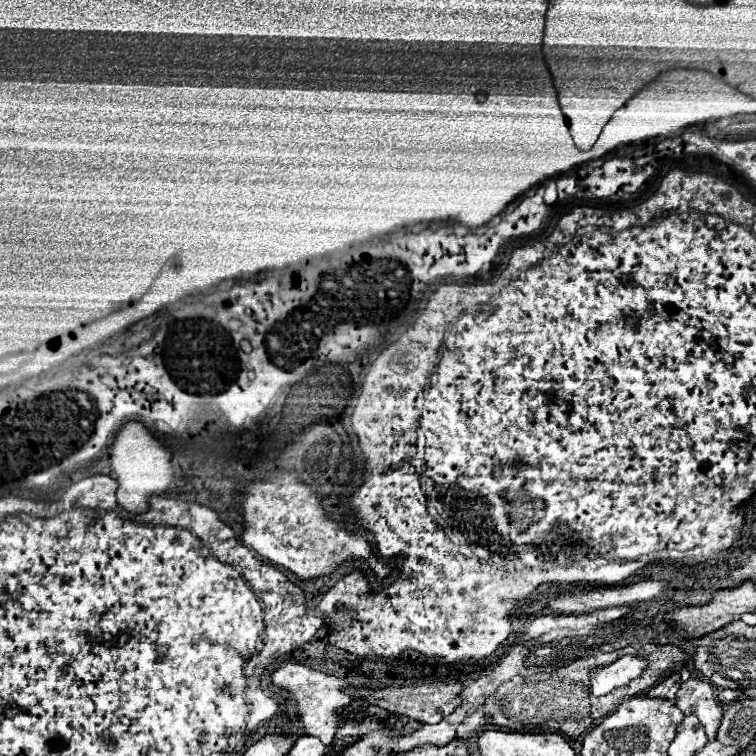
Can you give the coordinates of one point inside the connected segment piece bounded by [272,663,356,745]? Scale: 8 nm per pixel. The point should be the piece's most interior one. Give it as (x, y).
(319, 696)

